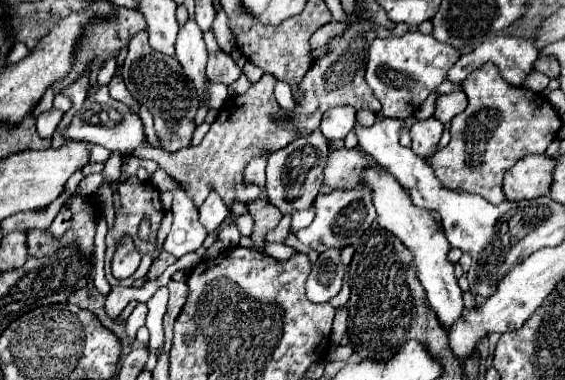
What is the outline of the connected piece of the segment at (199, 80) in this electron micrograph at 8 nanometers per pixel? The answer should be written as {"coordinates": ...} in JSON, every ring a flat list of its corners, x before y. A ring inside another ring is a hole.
{"coordinates":[[188,19,188,23,184,27,180,27,178,31,178,41,176,41,176,59,180,61,184,75,194,83,196,91,198,91,198,101,200,105,206,105,208,113,206,113,206,123,212,125,216,121,218,111,212,109,206,103,206,59,208,59,208,51,202,39,202,31,200,27,196,27,194,19]]}

